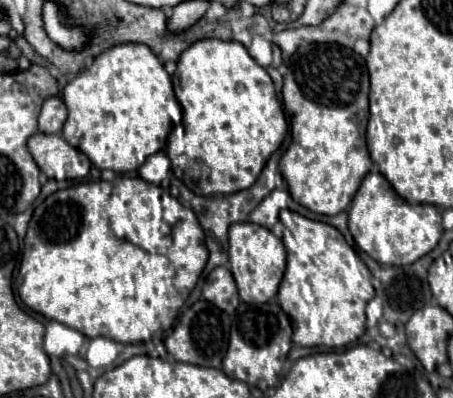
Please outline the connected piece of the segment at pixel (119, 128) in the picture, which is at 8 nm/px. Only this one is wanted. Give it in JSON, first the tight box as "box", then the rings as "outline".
{"box":[63,44,182,170],"outline":[[[119,44],[99,54],[89,68],[81,70],[75,80],[65,86],[63,100],[69,112],[63,126],[63,138],[73,148],[87,154],[99,170],[137,170],[151,154],[165,148],[169,132],[182,121],[182,110],[175,98],[171,78],[159,58],[145,48],[145,44]]]}

